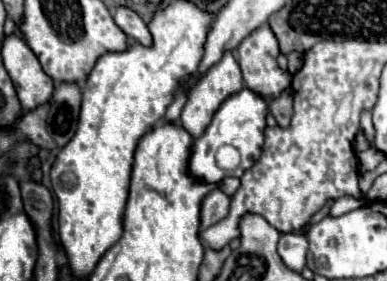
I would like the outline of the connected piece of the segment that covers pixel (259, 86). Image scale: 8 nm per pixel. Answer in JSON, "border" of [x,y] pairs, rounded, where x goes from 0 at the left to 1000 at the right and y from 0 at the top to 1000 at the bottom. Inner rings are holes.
{"border":[[[693,89],[661,103],[615,167],[630,302],[682,352],[713,352],[749,310],[755,267],[729,253],[713,224],[718,146]]]}

